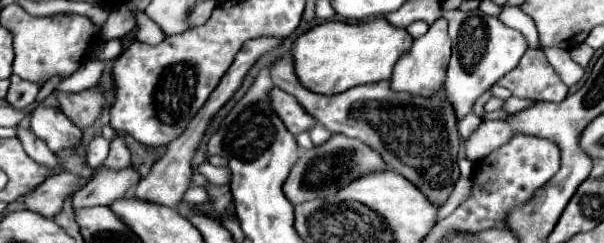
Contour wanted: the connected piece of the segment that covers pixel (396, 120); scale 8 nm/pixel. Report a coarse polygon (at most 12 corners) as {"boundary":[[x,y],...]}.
{"boundary":[[272,81],[332,133],[378,149],[430,201],[460,177],[452,107],[390,81],[338,95]]}

